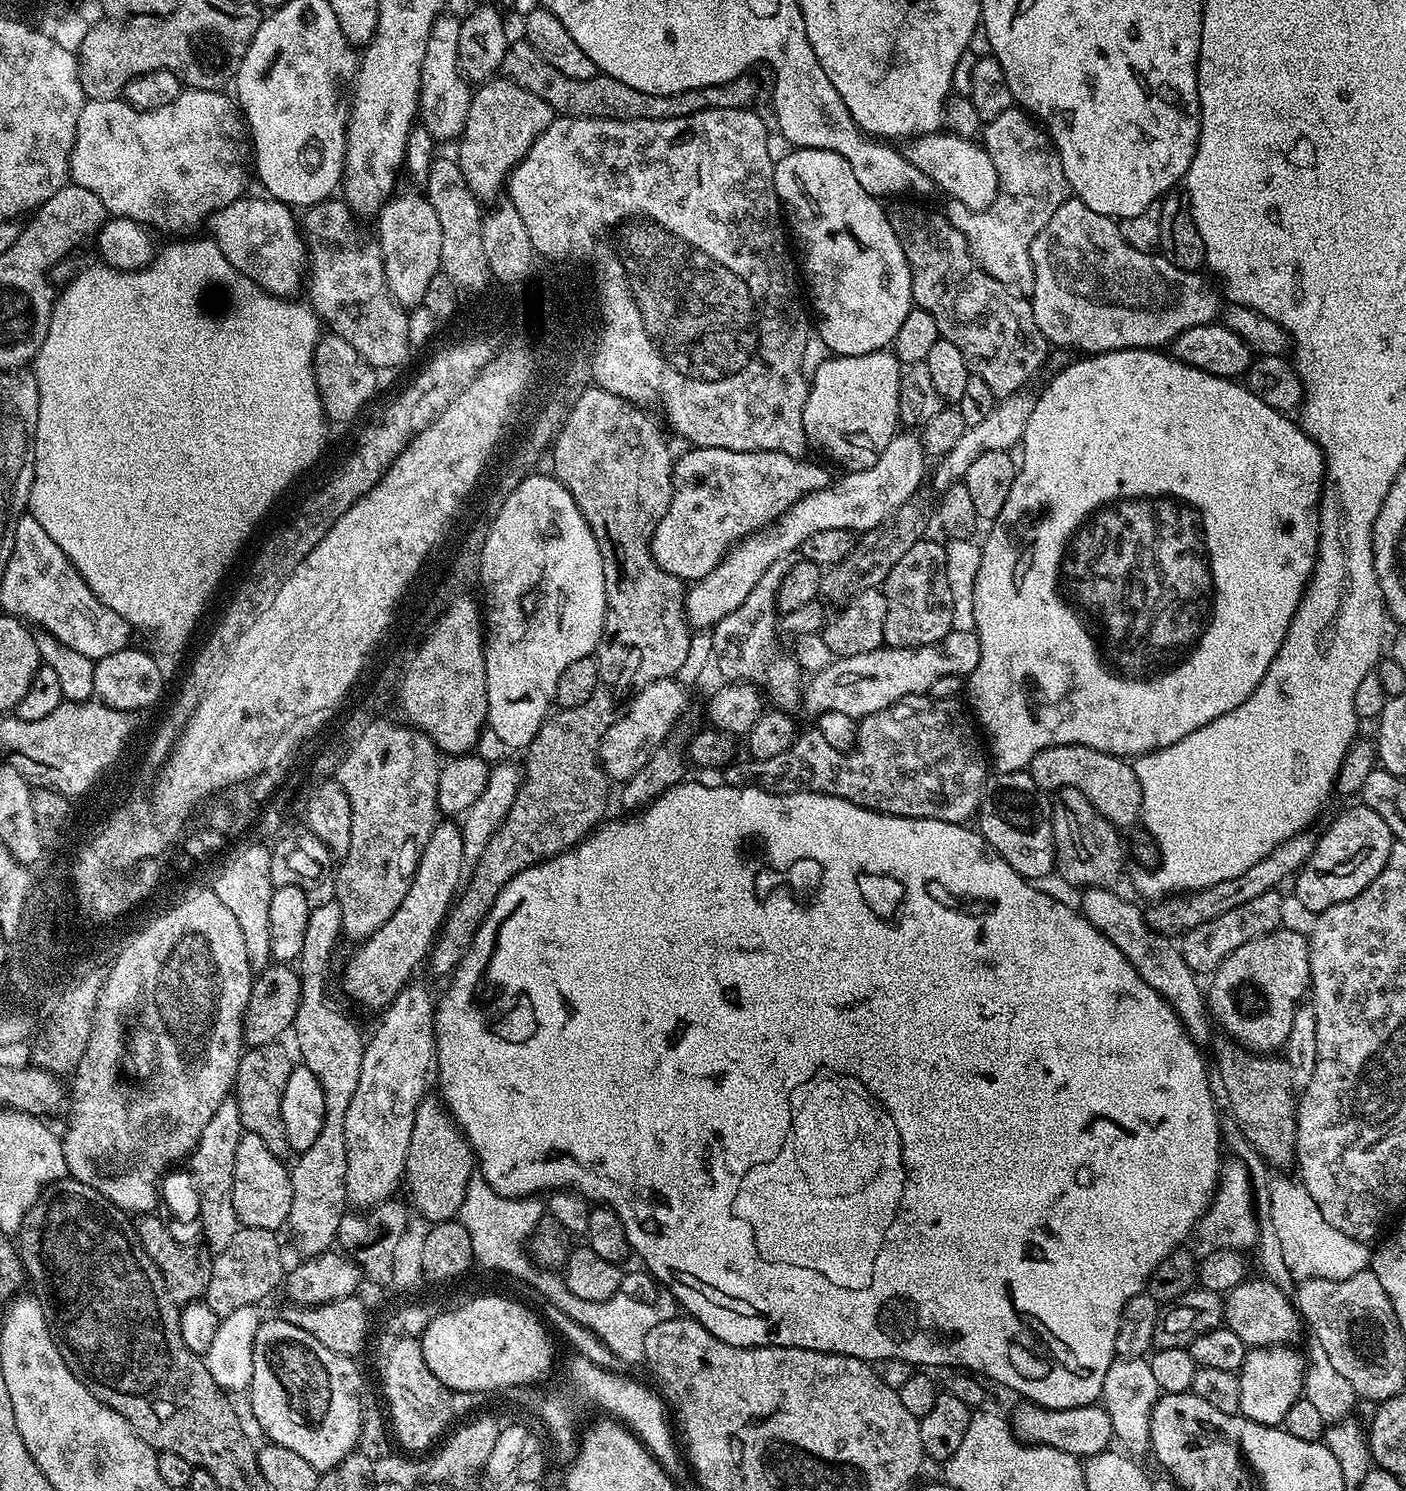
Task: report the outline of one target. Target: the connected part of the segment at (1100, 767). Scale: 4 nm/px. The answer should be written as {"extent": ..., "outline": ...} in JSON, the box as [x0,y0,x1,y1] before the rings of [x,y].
{"extent":[1027,744,1142,830],"outline":[[[1063,744],[1050,746],[1046,750],[1038,750],[1028,763],[1027,772],[1034,778],[1039,788],[1059,790],[1062,788],[1077,788],[1090,798],[1090,802],[1117,829],[1125,830],[1140,818],[1140,803],[1142,790],[1138,782],[1135,767],[1127,759],[1111,756],[1105,752],[1094,750],[1081,744]]]}

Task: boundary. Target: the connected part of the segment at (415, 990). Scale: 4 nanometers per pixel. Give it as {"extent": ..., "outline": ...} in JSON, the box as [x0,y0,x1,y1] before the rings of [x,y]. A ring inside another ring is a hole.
{"extent":[345,982,436,1210],"outline":[[[409,982],[405,984],[402,991],[395,998],[387,1008],[383,1009],[380,1020],[380,1025],[376,1028],[376,1033],[371,1037],[367,1037],[364,1045],[365,1054],[362,1058],[361,1074],[358,1077],[358,1086],[354,1090],[353,1098],[350,1100],[349,1109],[346,1110],[345,1120],[345,1144],[346,1144],[346,1180],[345,1192],[348,1195],[347,1203],[354,1206],[357,1204],[357,1209],[367,1210],[377,1204],[381,1204],[384,1200],[395,1197],[397,1195],[396,1187],[401,1187],[404,1180],[404,1163],[406,1162],[406,1154],[410,1146],[410,1130],[414,1127],[414,1118],[416,1107],[419,1106],[422,1098],[425,1097],[426,1090],[424,1090],[424,1083],[428,1080],[428,1071],[431,1073],[434,1068],[434,1053],[436,1050],[436,1033],[435,1033],[435,1015],[436,1004],[434,1003],[434,996],[428,993],[428,988],[424,984],[416,984],[417,982]]]}

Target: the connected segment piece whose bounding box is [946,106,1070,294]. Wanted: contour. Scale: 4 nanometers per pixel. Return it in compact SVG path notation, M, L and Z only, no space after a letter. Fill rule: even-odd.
M1013 106L1007 112L998 114L982 128L982 146L990 154L994 162L994 170L998 170L1000 189L996 200L987 212L975 212L966 206L952 202L946 208L948 221L964 235L974 259L979 262L998 282L1002 282L1020 294L1031 293L1034 286L1034 266L1032 265L1032 243L1038 238L1040 231L1054 218L1054 210L1069 199L1070 189L1064 171L1060 165L1060 156L1045 129L1029 113Z

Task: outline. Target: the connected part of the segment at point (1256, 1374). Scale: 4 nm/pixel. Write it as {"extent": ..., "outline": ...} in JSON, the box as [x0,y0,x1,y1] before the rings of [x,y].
{"extent":[1237,1345,1305,1427],"outline":[[[1273,1345],[1266,1348],[1249,1349],[1237,1376],[1241,1387],[1240,1413],[1260,1425],[1277,1427],[1283,1423],[1295,1402],[1303,1393],[1305,1357],[1290,1346]]]}

